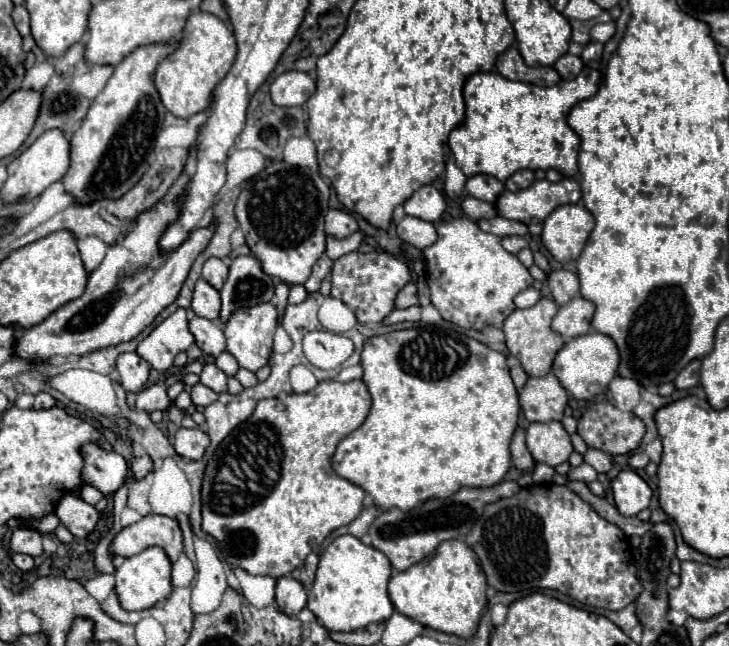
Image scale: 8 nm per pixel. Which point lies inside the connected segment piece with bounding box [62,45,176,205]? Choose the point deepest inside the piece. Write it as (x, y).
(113, 148)

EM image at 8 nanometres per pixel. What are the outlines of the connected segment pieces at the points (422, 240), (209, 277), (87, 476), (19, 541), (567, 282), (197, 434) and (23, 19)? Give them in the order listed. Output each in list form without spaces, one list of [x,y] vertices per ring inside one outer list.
[[[404,217],[398,225],[396,225],[398,237],[408,243],[414,245],[418,249],[430,247],[436,241],[436,229],[432,223],[416,219],[416,217]]]
[[[210,257],[204,267],[202,267],[202,279],[208,281],[214,289],[222,289],[224,281],[228,277],[228,263],[224,259],[218,259],[218,257]]]
[[[88,443],[82,449],[84,455],[84,471],[82,479],[86,485],[94,485],[104,495],[116,493],[128,475],[128,463],[118,453],[108,453],[100,449],[96,443]]]
[[[18,527],[18,529],[12,533],[10,549],[12,549],[14,553],[24,553],[24,555],[38,557],[38,555],[42,555],[42,535],[40,535],[36,529]]]
[[[554,271],[550,273],[548,277],[548,285],[550,285],[550,291],[552,291],[552,297],[558,305],[564,305],[568,303],[570,299],[574,299],[580,291],[580,283],[578,283],[578,277],[570,271]]]
[[[180,427],[178,433],[174,435],[176,453],[184,459],[190,459],[190,461],[202,459],[208,445],[210,445],[210,439],[208,439],[206,431],[202,431],[202,429],[184,429],[184,427]]]
[[[16,5],[12,9],[12,19],[14,19],[14,25],[20,31],[20,35],[28,35],[30,33],[30,15],[28,15],[24,5]]]

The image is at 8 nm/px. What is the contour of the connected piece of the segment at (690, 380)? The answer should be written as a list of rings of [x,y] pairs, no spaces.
[[[694,359],[692,363],[688,363],[682,369],[682,373],[676,377],[674,385],[676,385],[676,389],[692,389],[698,385],[698,381],[700,381],[700,361]]]

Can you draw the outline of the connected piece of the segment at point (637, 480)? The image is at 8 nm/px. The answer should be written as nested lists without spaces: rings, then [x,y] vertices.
[[[626,469],[620,471],[618,477],[612,481],[612,497],[620,515],[634,517],[650,505],[652,489],[636,471]]]

